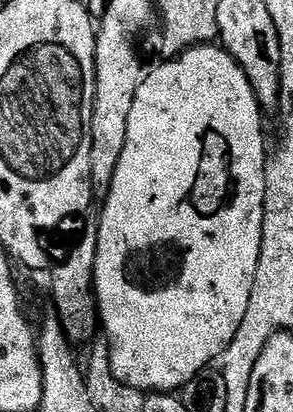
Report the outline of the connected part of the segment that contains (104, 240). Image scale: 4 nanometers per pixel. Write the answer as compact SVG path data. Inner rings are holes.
M215 43L205 45L196 45L194 49L187 49L184 53L177 57L164 60L164 65L159 65L151 74L144 76L139 82L139 90L135 92L133 99L133 109L128 117L128 134L125 135L124 150L121 153L120 162L116 165L115 174L110 183L110 189L102 202L102 212L99 215L99 238L97 239L97 253L95 263L94 278L94 296L95 304L98 308L98 324L101 331L107 338L105 344L107 346L107 354L111 356L111 371L113 375L130 389L137 389L147 395L156 393L171 393L177 391L182 379L187 378L189 371L197 368L197 363L202 363L208 358L212 358L212 354L217 352L217 347L229 347L230 341L236 335L238 328L241 327L245 311L249 311L249 295L253 295L253 279L257 279L257 258L258 258L258 240L259 240L259 205L263 205L263 159L269 155L269 145L263 142L265 132L259 128L259 113L257 111L257 103L259 100L255 98L253 87L249 83L249 79L245 75L245 71L241 71L241 67L234 59L230 57L226 49Z

